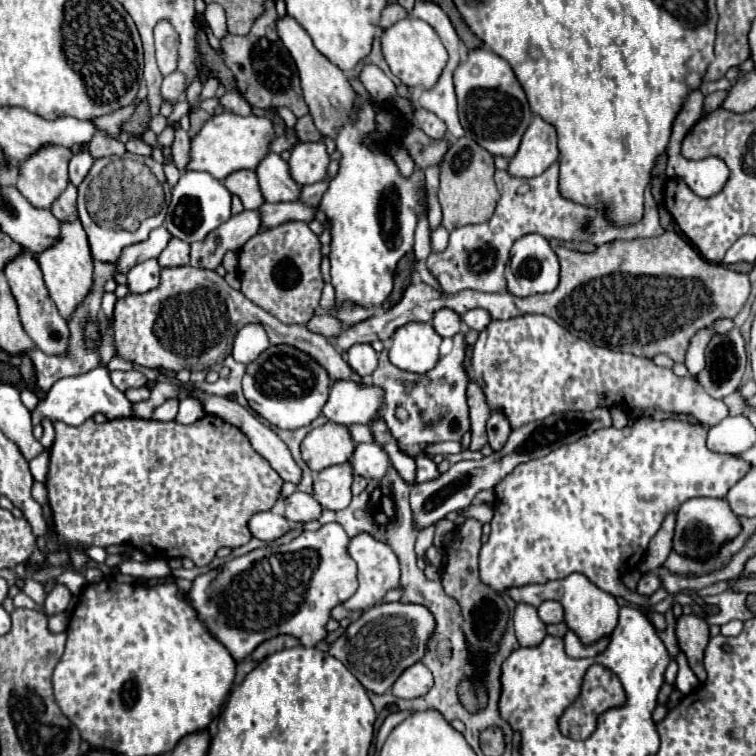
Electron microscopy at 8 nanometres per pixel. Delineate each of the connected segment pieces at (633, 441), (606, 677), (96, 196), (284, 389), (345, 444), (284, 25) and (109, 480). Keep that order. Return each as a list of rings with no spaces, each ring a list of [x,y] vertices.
[[[638,419],[632,427],[600,429],[576,443],[564,445],[546,457],[520,463],[496,487],[492,535],[480,551],[480,579],[496,591],[514,585],[548,583],[572,573],[586,575],[600,589],[624,598],[637,607],[648,607],[647,596],[622,585],[622,575],[644,557],[650,539],[666,515],[692,497],[726,497],[728,489],[746,475],[750,465],[736,455],[720,455],[706,449],[706,429],[684,421]]]
[[[592,665],[588,673],[584,675],[584,685],[582,685],[582,693],[578,701],[570,705],[560,719],[560,731],[570,739],[588,739],[596,731],[596,723],[604,711],[614,707],[624,707],[624,705],[626,705],[626,693],[620,679],[606,667]]]
[[[104,157],[98,159],[82,185],[78,187],[78,215],[88,235],[90,253],[96,261],[114,263],[120,251],[128,245],[148,239],[148,233],[163,225],[171,199],[171,187],[160,183],[144,163],[132,159],[114,159],[104,167]]]
[[[270,345],[256,361],[248,363],[242,389],[248,405],[260,417],[280,429],[298,429],[310,425],[320,415],[330,391],[326,371],[312,361],[310,355],[290,345]]]
[[[328,421],[326,425],[312,429],[304,437],[300,451],[306,465],[318,473],[326,467],[346,463],[354,451],[354,443],[348,427]]]
[[[290,15],[276,19],[276,27],[278,27],[278,35],[280,35],[284,47],[290,51],[290,55],[298,67],[298,75],[300,75],[302,91],[304,91],[304,101],[310,107],[310,115],[314,119],[316,129],[322,135],[328,135],[334,139],[336,127],[348,119],[348,111],[350,111],[350,105],[354,101],[354,91],[348,85],[344,71],[340,71],[336,65],[332,65],[324,55],[320,55],[316,51],[310,35]]]
[[[204,415],[192,425],[180,425],[176,421],[172,423],[160,423],[152,419],[140,419],[140,417],[128,417],[128,419],[114,419],[106,421],[102,425],[94,423],[94,419],[88,419],[80,427],[70,427],[60,421],[52,421],[56,439],[54,445],[50,447],[50,471],[46,477],[46,489],[48,489],[48,503],[52,509],[52,519],[54,519],[54,531],[56,531],[56,541],[58,549],[66,551],[70,555],[70,567],[74,571],[82,571],[88,563],[86,553],[82,553],[78,547],[108,547],[108,545],[132,545],[140,551],[144,551],[150,559],[172,559],[172,557],[190,557],[198,567],[206,567],[214,557],[220,547],[240,547],[246,545],[252,535],[246,527],[248,519],[258,513],[258,511],[268,511],[274,507],[274,503],[280,499],[280,487],[282,479],[280,475],[270,467],[266,459],[262,459],[250,445],[248,437],[238,429],[228,423],[224,423],[216,415]]]

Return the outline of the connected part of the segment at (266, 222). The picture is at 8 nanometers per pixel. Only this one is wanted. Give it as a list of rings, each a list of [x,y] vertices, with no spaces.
[[[262,203],[260,205],[260,221],[262,229],[278,227],[286,221],[310,221],[314,217],[314,207],[306,207],[302,203]]]

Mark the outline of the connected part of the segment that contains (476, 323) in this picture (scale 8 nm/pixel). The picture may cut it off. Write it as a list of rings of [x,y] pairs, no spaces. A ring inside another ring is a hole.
[[[472,309],[472,311],[466,311],[466,313],[462,315],[462,321],[464,321],[470,329],[482,331],[492,319],[490,319],[488,311],[484,311],[484,309]]]

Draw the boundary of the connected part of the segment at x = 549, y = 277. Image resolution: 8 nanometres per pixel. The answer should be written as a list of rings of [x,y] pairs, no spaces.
[[[528,233],[520,239],[510,249],[510,265],[508,271],[504,273],[508,293],[516,295],[520,299],[532,297],[532,295],[542,295],[542,293],[552,293],[558,285],[558,259],[556,253],[552,251],[548,239],[536,233]]]

